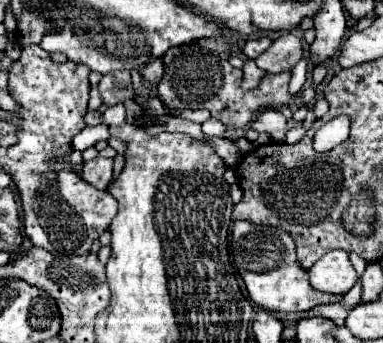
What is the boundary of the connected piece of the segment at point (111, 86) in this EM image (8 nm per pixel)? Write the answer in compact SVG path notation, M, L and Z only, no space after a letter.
M118 70L118 72L110 72L110 74L102 76L98 90L100 90L100 98L106 106L114 106L118 102L132 98L134 88L132 88L132 82L130 82L130 72Z

